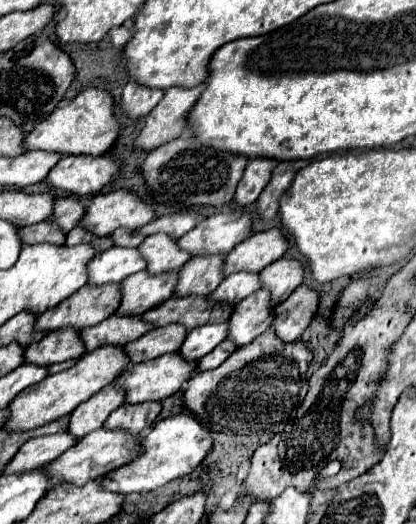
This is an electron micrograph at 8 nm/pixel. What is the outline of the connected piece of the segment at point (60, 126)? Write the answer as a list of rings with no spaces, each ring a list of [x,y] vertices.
[[[84,89],[78,93],[68,105],[62,105],[50,113],[48,119],[44,119],[40,125],[34,127],[26,135],[26,149],[42,149],[42,151],[54,151],[62,155],[104,155],[112,143],[120,135],[120,123],[114,113],[114,99],[108,91],[102,89]]]

